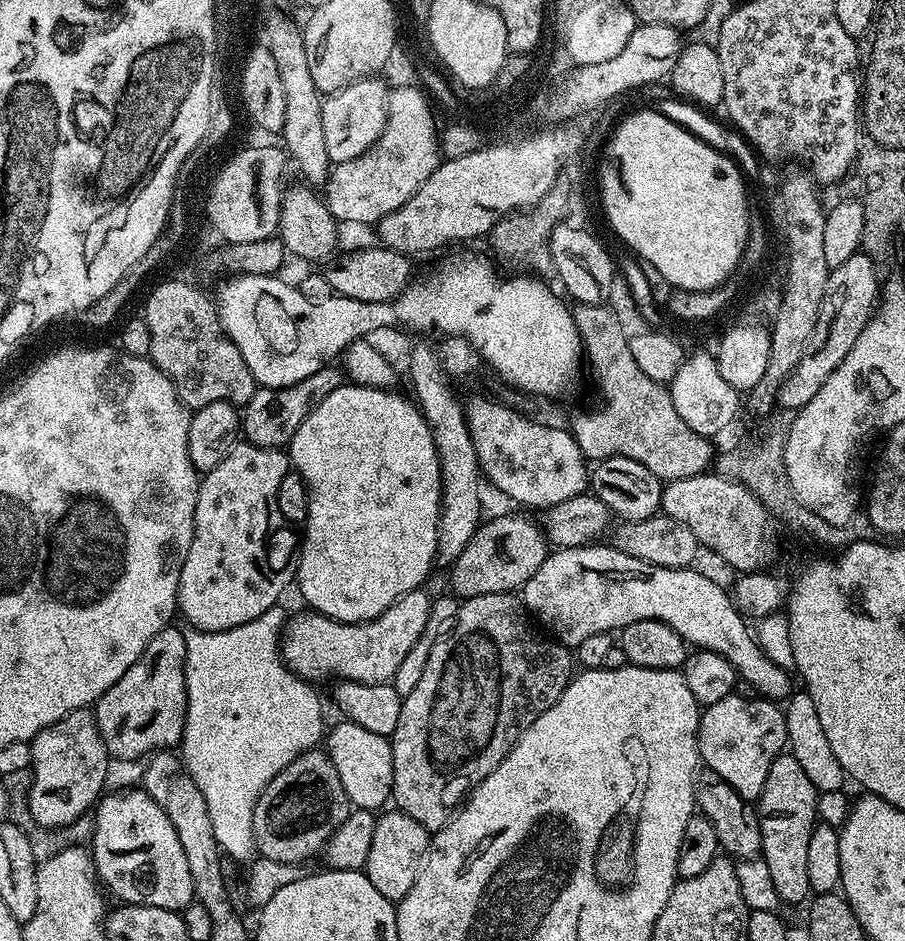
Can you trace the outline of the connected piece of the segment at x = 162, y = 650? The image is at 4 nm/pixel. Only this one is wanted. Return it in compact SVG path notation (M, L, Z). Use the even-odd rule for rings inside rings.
M169 626L150 638L138 662L96 700L96 725L109 757L140 762L153 752L175 749L184 738L187 705L184 632Z

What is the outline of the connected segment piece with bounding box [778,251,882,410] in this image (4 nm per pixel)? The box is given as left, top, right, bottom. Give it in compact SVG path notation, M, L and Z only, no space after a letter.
M863 251L855 252L846 262L842 262L842 266L829 271L828 279L832 284L836 284L836 300L840 300L840 304L836 304L836 324L832 324L832 336L822 336L824 348L818 349L817 352L816 349L809 351L808 355L798 362L796 369L788 375L778 397L781 409L799 410L806 406L806 402L810 402L810 398L814 398L814 394L822 390L826 378L830 378L830 374L838 370L842 358L850 354L854 342L858 342L858 334L862 334L862 330L876 311L878 297L882 291L881 281L876 281L876 271L877 265L869 256L865 256Z

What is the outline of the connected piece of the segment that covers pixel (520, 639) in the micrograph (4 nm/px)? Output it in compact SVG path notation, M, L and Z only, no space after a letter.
M512 592L465 599L454 630L430 650L418 686L403 697L402 714L398 714L398 726L390 738L394 762L390 800L429 833L448 825L472 789L498 770L520 735L558 702L574 675L573 653L547 635L536 636L531 623L523 599Z

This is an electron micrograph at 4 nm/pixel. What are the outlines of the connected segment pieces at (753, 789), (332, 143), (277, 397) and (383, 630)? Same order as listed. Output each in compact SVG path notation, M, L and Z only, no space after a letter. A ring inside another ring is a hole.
M735 694L722 698L722 702L707 705L700 713L700 729L696 735L700 758L707 771L718 774L741 798L749 802L759 801L762 786L766 786L766 774L770 766L785 751L788 741L786 718L779 703L763 698L742 698Z
M369 78L354 82L337 92L327 93L321 99L326 154L330 154L333 165L350 162L350 158L358 158L375 144L386 126L389 91L389 85L384 85L380 78Z
M325 366L310 378L285 388L257 387L250 402L242 408L242 436L249 444L257 444L259 448L283 449L294 438L298 426L307 418L315 404L322 402L326 394L334 394L346 376L339 367ZM337 368L337 369L336 369Z
M418 587L412 592L407 592L398 602L391 604L381 616L367 620L364 624L343 624L326 618L320 612L303 610L304 612L298 613L293 620L291 617L280 633L280 657L295 676L300 676L309 682L328 680L331 676L336 676L337 681L353 680L363 684L389 683L398 666L402 666L402 658L410 654L414 642L418 642L422 630L426 630L426 620L430 618L433 597L427 596L424 591L423 587Z

